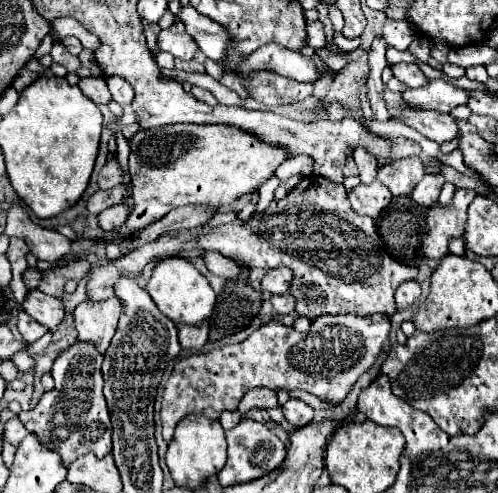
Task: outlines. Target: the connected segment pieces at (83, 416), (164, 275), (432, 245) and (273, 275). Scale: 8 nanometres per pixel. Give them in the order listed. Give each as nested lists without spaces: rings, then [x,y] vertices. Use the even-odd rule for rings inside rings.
[[[75,342],[67,350],[59,354],[53,364],[53,380],[55,388],[45,392],[37,406],[29,412],[21,412],[18,417],[33,432],[45,448],[57,452],[65,468],[85,452],[93,452],[97,458],[103,458],[111,452],[111,420],[107,402],[103,398],[103,376],[101,376],[101,360],[97,350],[89,342]]]
[[[165,258],[161,260],[155,270],[153,276],[147,282],[147,292],[153,298],[153,302],[157,304],[157,308],[175,324],[197,324],[201,320],[205,320],[215,306],[215,292],[209,286],[207,278],[203,274],[199,274],[199,270],[185,258]]]
[[[457,188],[451,204],[431,204],[427,210],[427,236],[421,244],[425,258],[443,258],[449,254],[449,240],[459,238],[463,232],[467,208],[477,196],[475,190]]]
[[[279,266],[279,268],[273,268],[269,270],[263,280],[261,280],[261,288],[271,292],[271,294],[285,294],[291,286],[291,280],[293,280],[293,272],[285,266]]]

